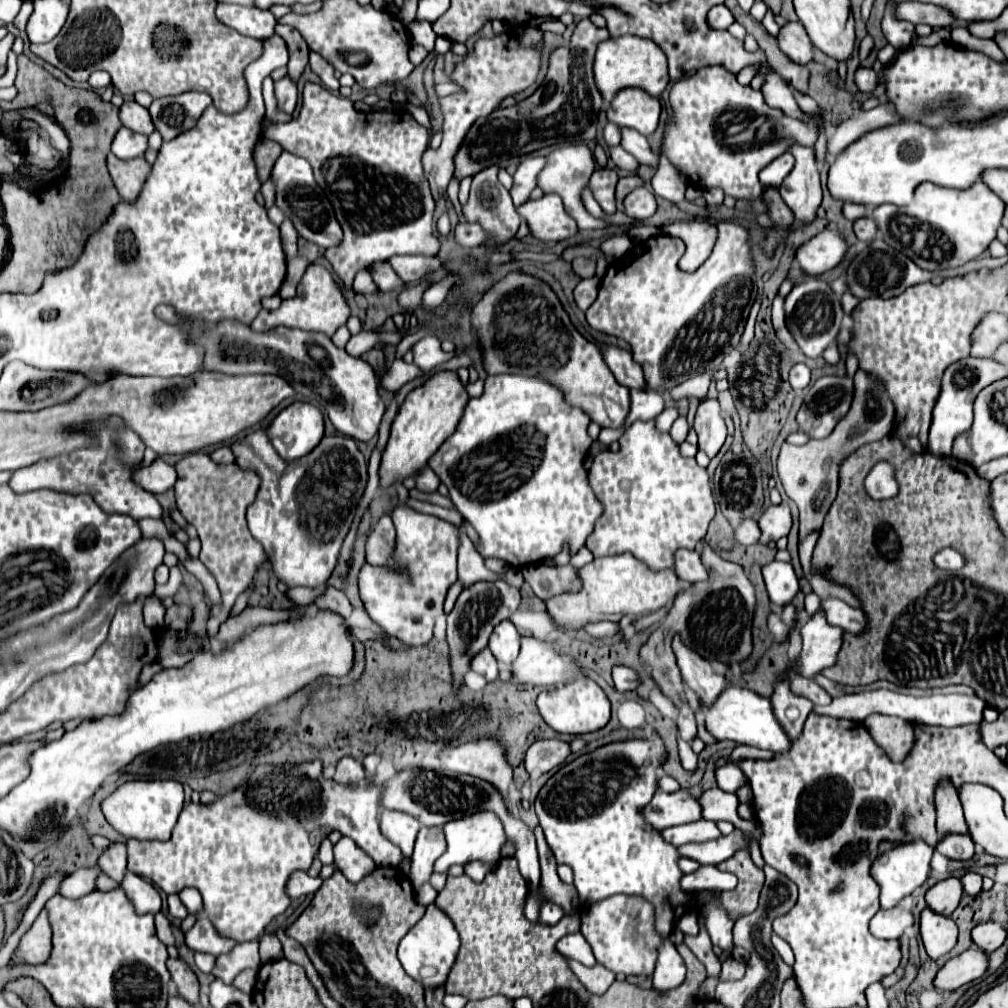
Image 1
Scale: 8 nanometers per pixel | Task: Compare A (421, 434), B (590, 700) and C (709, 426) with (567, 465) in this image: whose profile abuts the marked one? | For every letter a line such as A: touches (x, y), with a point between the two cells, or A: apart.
A: touches (452, 433)
B: apart
C: apart

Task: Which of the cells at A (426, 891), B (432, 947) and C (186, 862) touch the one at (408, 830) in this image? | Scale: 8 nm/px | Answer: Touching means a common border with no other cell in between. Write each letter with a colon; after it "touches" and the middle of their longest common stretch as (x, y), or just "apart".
A: apart
B: apart
C: touches (385, 836)

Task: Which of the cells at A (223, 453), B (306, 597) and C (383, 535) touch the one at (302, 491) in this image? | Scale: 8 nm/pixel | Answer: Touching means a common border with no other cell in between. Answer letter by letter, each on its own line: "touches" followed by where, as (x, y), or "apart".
A: touches (232, 452)
B: touches (304, 586)
C: apart

